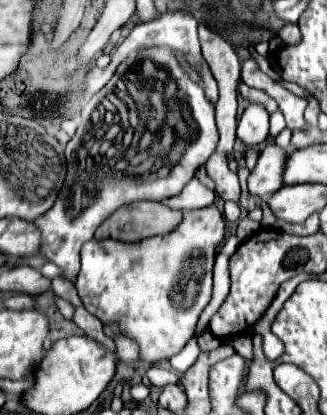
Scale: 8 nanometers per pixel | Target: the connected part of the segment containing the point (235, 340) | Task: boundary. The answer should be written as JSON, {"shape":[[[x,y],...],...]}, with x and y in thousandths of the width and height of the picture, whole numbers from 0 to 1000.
{"shape":[[[734,805],[734,810],[691,810],[691,814],[673,814],[679,829],[697,829],[709,834],[740,863],[765,863],[771,858],[771,819],[758,805]]]}

